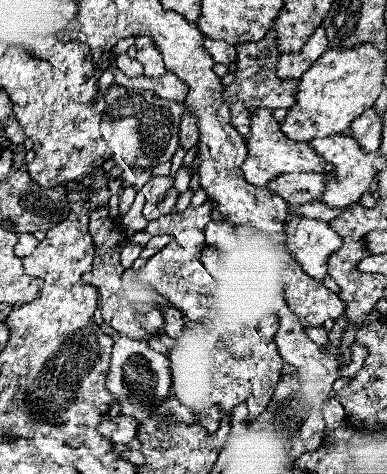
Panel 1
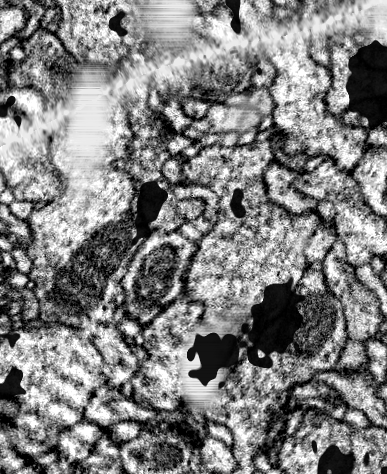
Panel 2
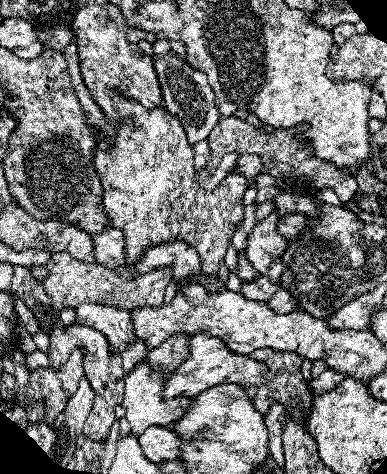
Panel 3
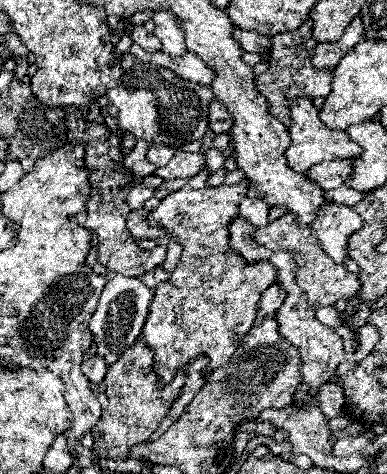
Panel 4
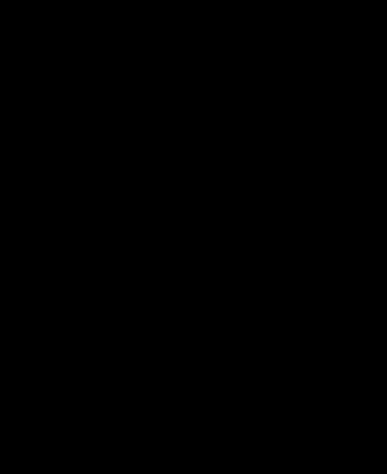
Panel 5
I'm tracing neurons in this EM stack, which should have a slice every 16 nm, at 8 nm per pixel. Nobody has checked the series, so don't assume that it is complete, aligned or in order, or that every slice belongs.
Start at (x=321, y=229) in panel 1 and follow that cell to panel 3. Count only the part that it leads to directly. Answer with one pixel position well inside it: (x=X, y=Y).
(x=116, y=326)

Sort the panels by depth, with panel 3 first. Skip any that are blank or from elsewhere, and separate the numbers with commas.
3, 2, 4, 1

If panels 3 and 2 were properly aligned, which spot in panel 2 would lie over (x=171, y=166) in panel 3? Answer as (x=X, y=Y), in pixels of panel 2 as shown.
(x=232, y=253)

